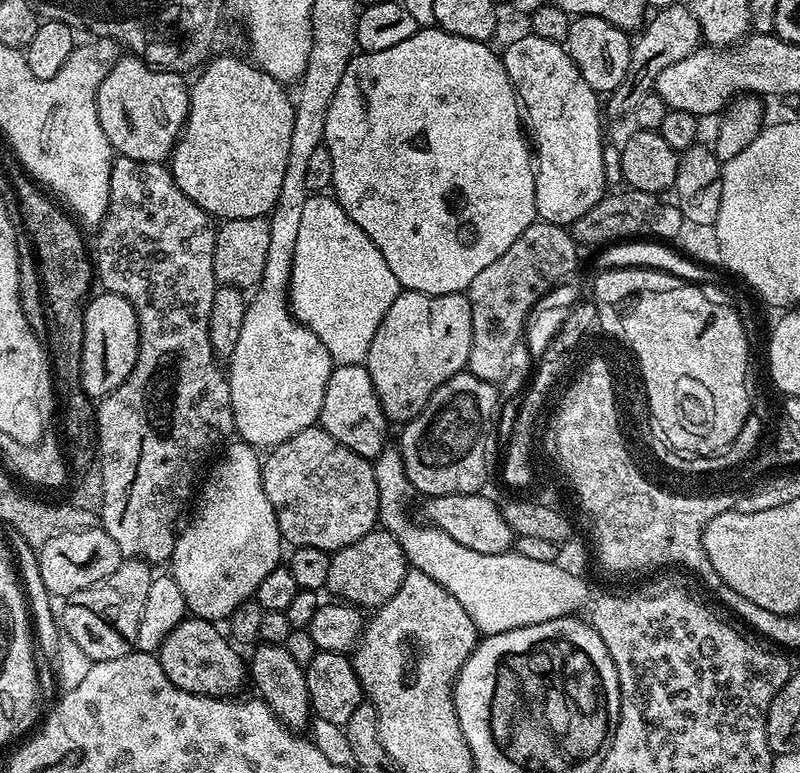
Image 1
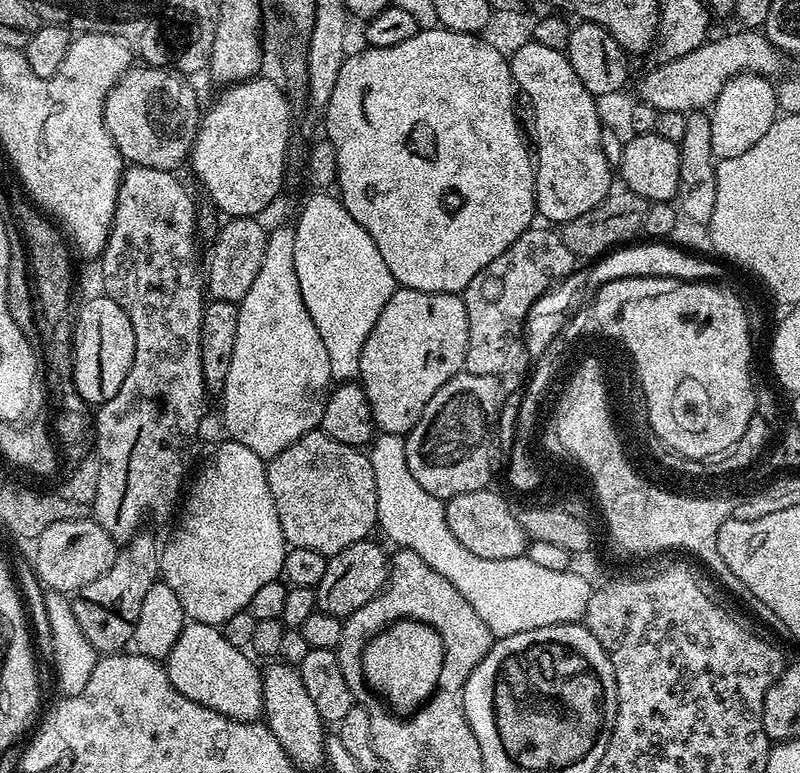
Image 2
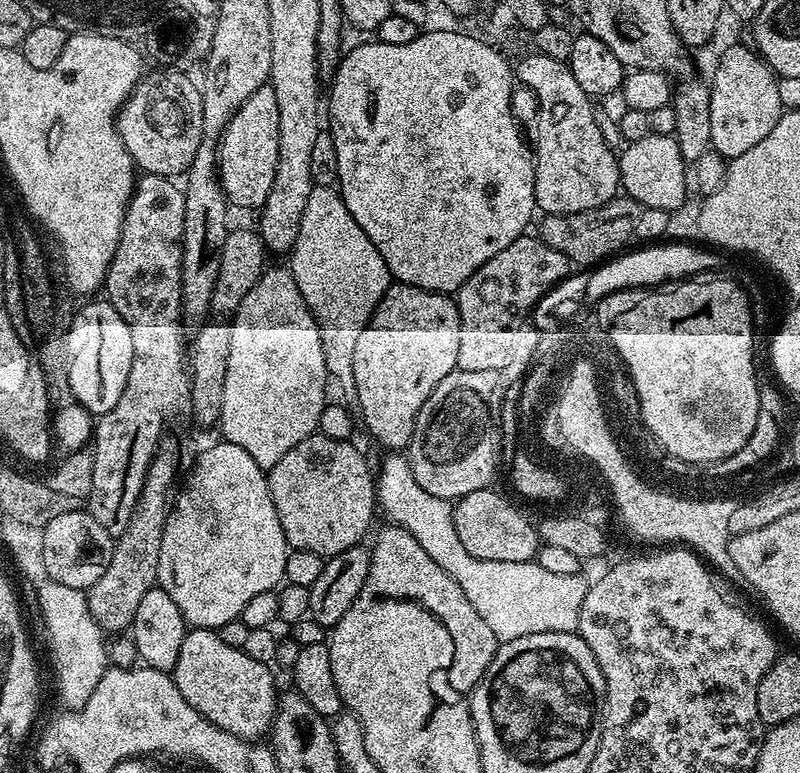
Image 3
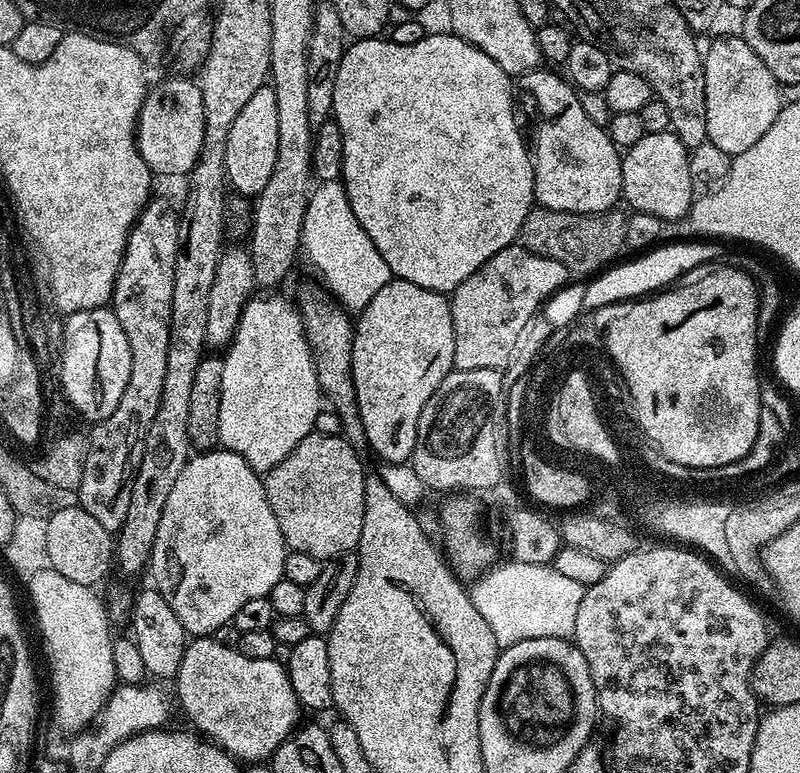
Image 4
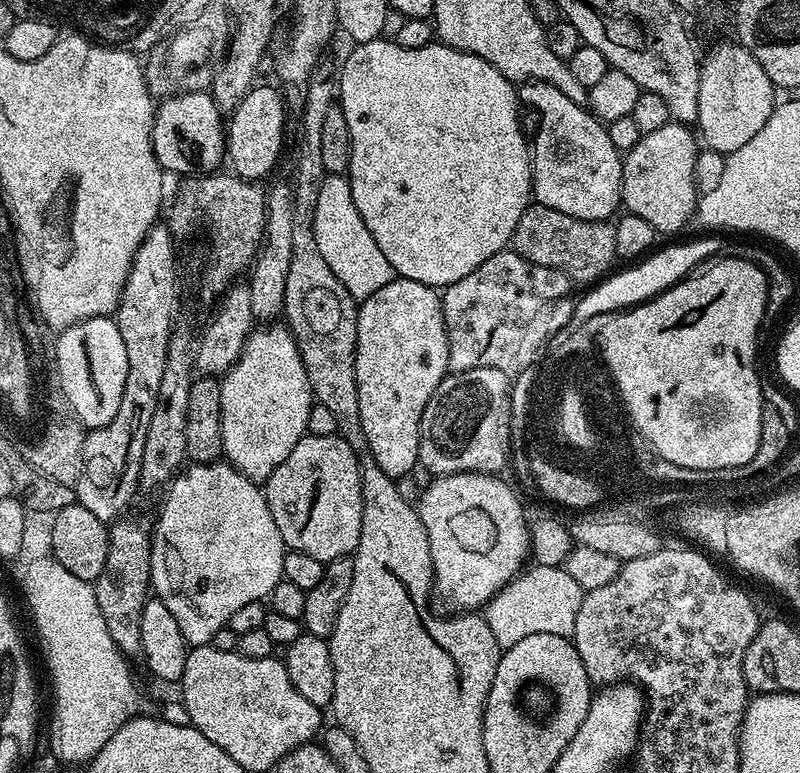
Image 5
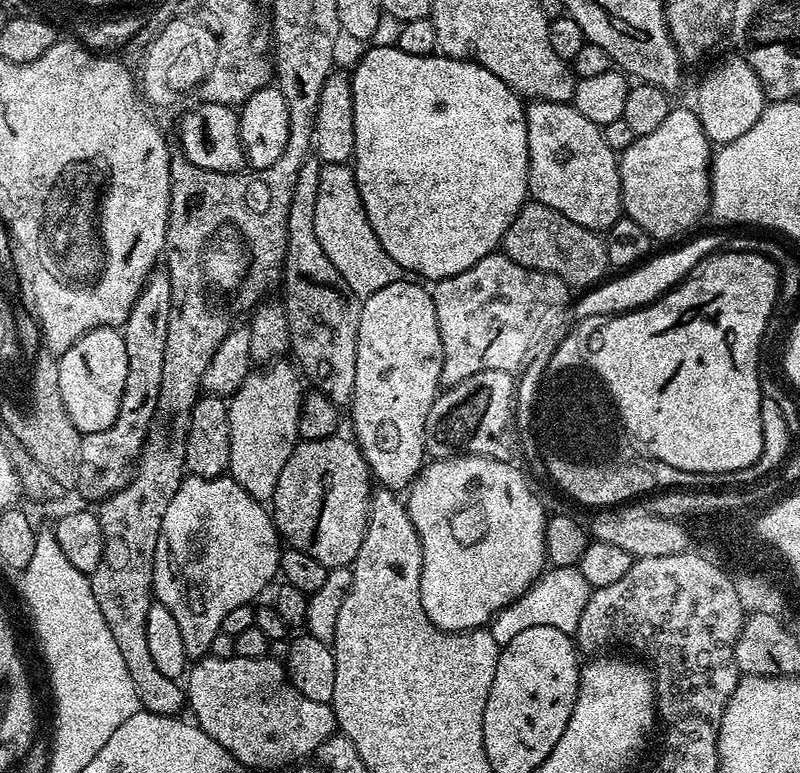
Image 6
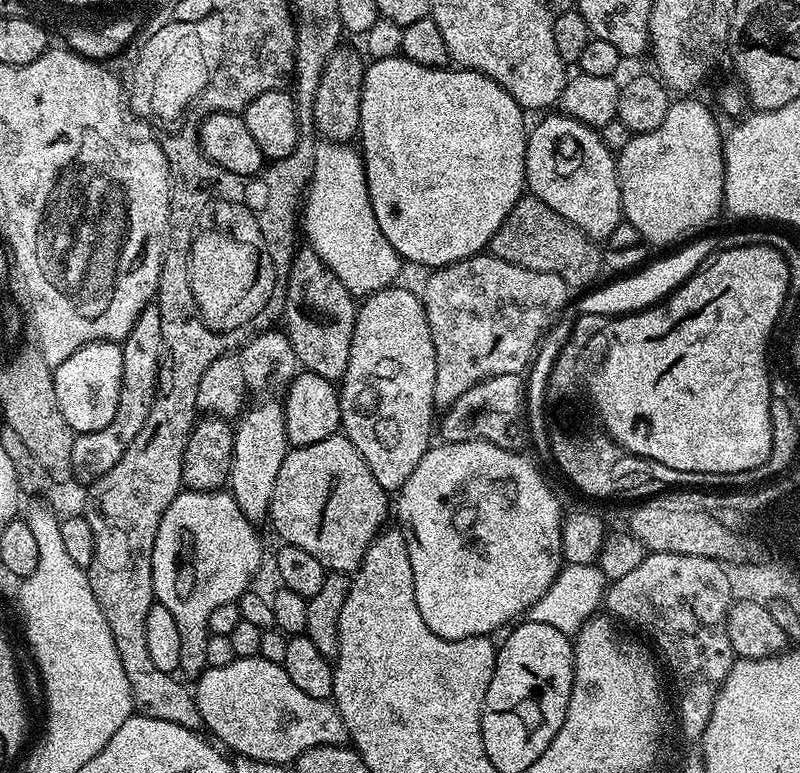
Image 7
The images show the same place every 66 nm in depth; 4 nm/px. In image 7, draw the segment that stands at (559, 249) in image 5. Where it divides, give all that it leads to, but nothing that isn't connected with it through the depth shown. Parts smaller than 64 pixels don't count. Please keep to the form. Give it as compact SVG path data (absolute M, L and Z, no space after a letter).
M531 194L521 196L514 210L506 214L506 222L502 222L494 234L490 252L502 258L502 262L514 262L514 266L522 266L526 270L558 274L572 290L584 290L595 285L596 275L602 272L601 245Z

